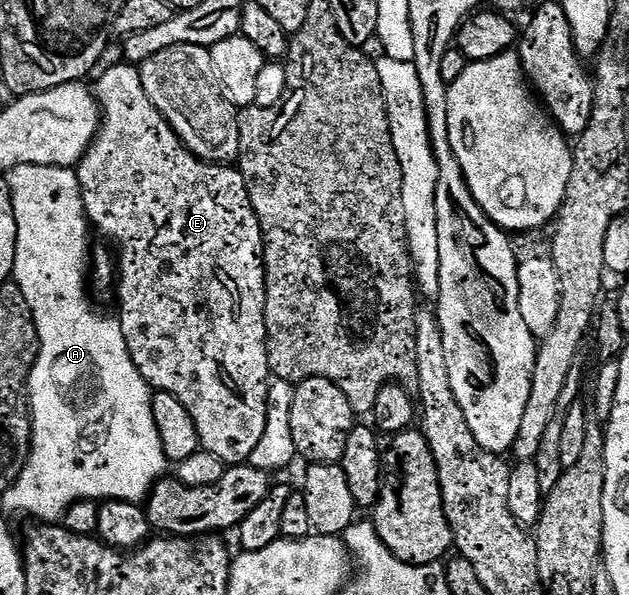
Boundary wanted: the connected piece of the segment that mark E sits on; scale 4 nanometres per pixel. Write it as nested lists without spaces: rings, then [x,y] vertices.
[[[129,63],[121,64],[114,65],[111,69],[103,68],[97,74],[98,86],[95,84],[92,92],[98,98],[98,107],[102,112],[100,128],[94,144],[78,162],[76,172],[89,224],[93,228],[95,225],[108,240],[119,241],[118,249],[122,252],[122,261],[120,257],[120,276],[116,281],[116,294],[118,293],[118,309],[122,312],[120,320],[124,339],[128,343],[132,363],[136,363],[140,375],[151,390],[176,395],[176,399],[184,403],[188,415],[192,415],[192,423],[196,423],[199,446],[205,452],[216,455],[216,459],[223,461],[227,467],[245,465],[249,462],[252,451],[256,451],[256,443],[264,439],[268,391],[272,380],[266,350],[266,264],[262,262],[262,228],[250,202],[248,187],[242,178],[241,169],[229,164],[215,165],[212,161],[200,160],[180,140],[174,128],[164,119],[164,115],[160,115],[152,99],[148,99],[141,72]]]

